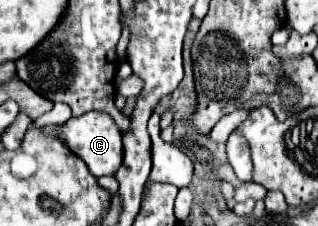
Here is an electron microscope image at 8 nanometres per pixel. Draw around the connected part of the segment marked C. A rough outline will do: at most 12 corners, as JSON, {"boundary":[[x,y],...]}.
{"boundary":[[89,111],[43,133],[57,137],[95,177],[121,165],[121,131]]}

